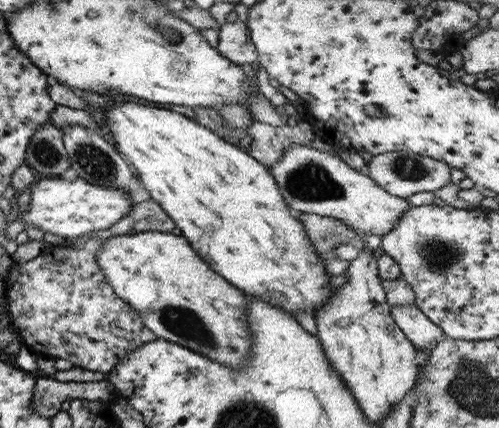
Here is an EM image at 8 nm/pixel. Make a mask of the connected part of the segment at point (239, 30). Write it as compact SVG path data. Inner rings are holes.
M242 21L224 22L216 31L216 50L224 58L236 65L250 64L257 60L256 50L248 36L248 27Z

